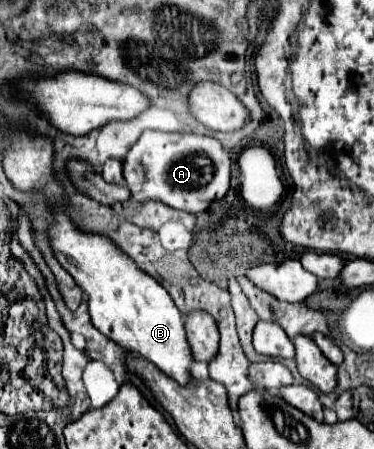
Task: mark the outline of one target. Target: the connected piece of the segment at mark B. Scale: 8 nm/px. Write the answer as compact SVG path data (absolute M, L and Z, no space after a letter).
M63 213L55 215L49 235L55 257L89 297L89 315L93 325L123 349L139 353L143 359L151 361L181 387L189 385L195 357L185 337L183 315L175 307L167 289L163 289L163 285L159 285L147 273L139 271L137 265L113 241L77 231Z

